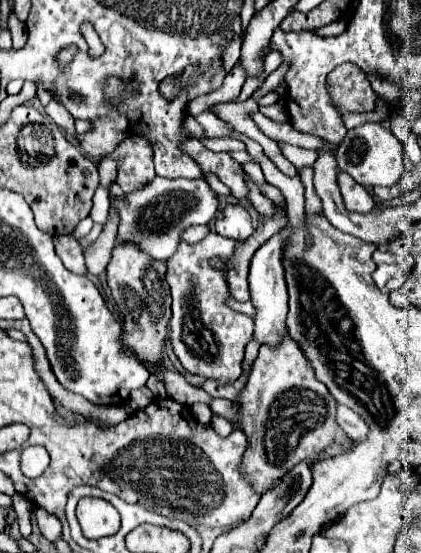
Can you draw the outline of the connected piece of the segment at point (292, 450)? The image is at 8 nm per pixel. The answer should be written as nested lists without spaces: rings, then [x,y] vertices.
[[[285,335],[277,347],[261,345],[247,387],[237,401],[241,403],[243,413],[241,429],[249,439],[241,471],[249,477],[259,495],[293,465],[311,455],[319,455],[323,447],[333,443],[345,447],[353,445],[347,433],[337,425],[337,401],[317,379],[305,351],[289,335]]]

